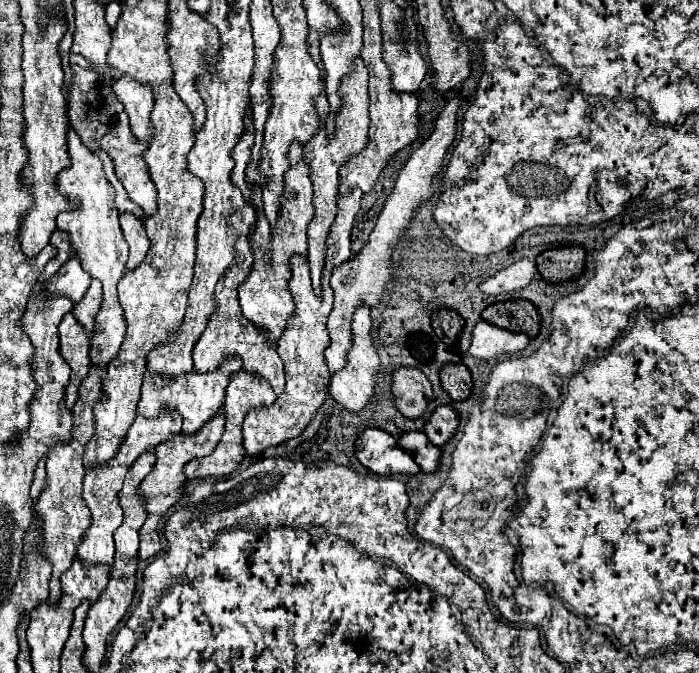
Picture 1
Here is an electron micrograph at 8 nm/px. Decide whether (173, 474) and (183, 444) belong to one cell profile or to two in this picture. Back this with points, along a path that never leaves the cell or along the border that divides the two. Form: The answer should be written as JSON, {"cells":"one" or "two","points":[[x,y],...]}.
{"cells":"one","points":[[175,459]]}

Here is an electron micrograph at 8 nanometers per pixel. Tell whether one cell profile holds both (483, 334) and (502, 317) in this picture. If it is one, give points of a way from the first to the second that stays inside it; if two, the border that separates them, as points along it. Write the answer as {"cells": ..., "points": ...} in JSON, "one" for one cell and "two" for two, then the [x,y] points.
{"cells":"two","points":[[481,320],[487,321],[490,325],[507,329],[512,333],[524,333],[524,335],[530,338]]}

